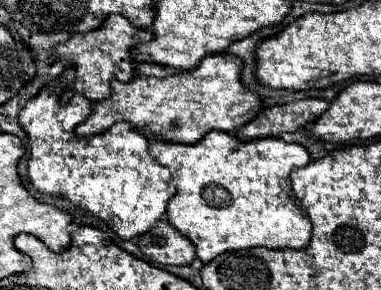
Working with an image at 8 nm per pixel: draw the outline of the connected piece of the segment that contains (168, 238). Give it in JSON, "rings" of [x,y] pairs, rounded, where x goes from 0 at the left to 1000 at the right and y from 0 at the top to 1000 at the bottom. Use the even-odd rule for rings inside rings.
{"rings":[[[417,759],[391,800],[365,821],[365,855],[381,883],[417,910],[491,917],[512,890],[512,848],[501,841],[501,828],[470,807],[433,759]]]}

